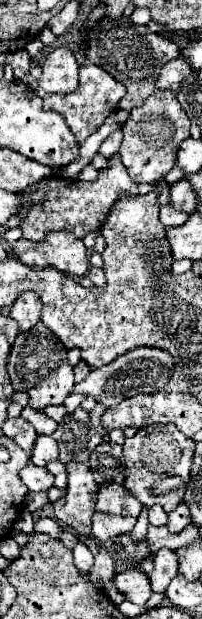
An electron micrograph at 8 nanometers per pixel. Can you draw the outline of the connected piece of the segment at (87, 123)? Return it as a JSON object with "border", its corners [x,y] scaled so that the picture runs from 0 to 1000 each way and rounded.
{"border":[[[441,102],[441,105],[391,108],[391,141],[332,153],[302,153],[302,150],[223,153],[213,157],[213,176],[302,183],[322,189],[342,208],[361,212],[381,231],[401,234],[441,218],[460,218],[510,202],[510,195],[540,189],[540,183],[559,183],[579,176],[579,166],[609,157],[619,157],[619,141],[589,131],[569,131],[500,108]]]}

